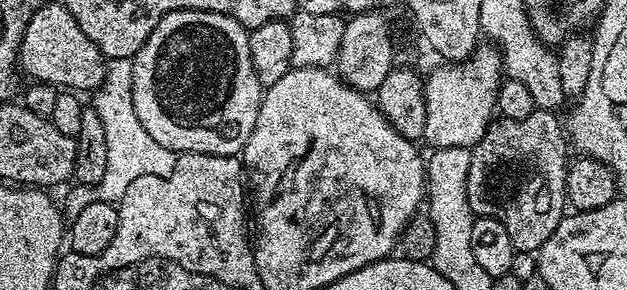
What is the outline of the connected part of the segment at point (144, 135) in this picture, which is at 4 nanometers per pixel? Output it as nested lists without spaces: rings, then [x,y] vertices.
[[[115,57],[107,62],[105,79],[93,94],[92,107],[97,111],[104,124],[104,135],[107,140],[108,160],[105,163],[104,179],[96,185],[73,184],[64,199],[62,198],[63,220],[70,224],[90,203],[108,201],[117,203],[122,200],[125,191],[138,178],[167,178],[175,169],[177,154],[164,148],[156,139],[145,131],[144,125],[136,116],[135,104],[132,101],[132,67],[131,58]]]

